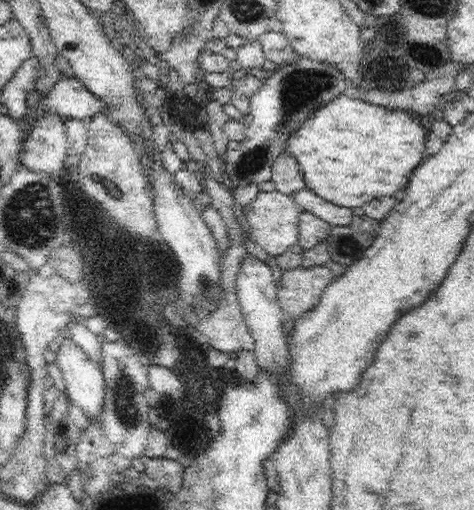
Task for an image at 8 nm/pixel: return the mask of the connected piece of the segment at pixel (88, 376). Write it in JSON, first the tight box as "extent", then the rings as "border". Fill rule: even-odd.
{"extent":[55,335,105,416],"border":[[[69,335],[58,341],[55,363],[64,378],[68,397],[88,415],[95,416],[102,410],[105,378],[94,361]]]}

